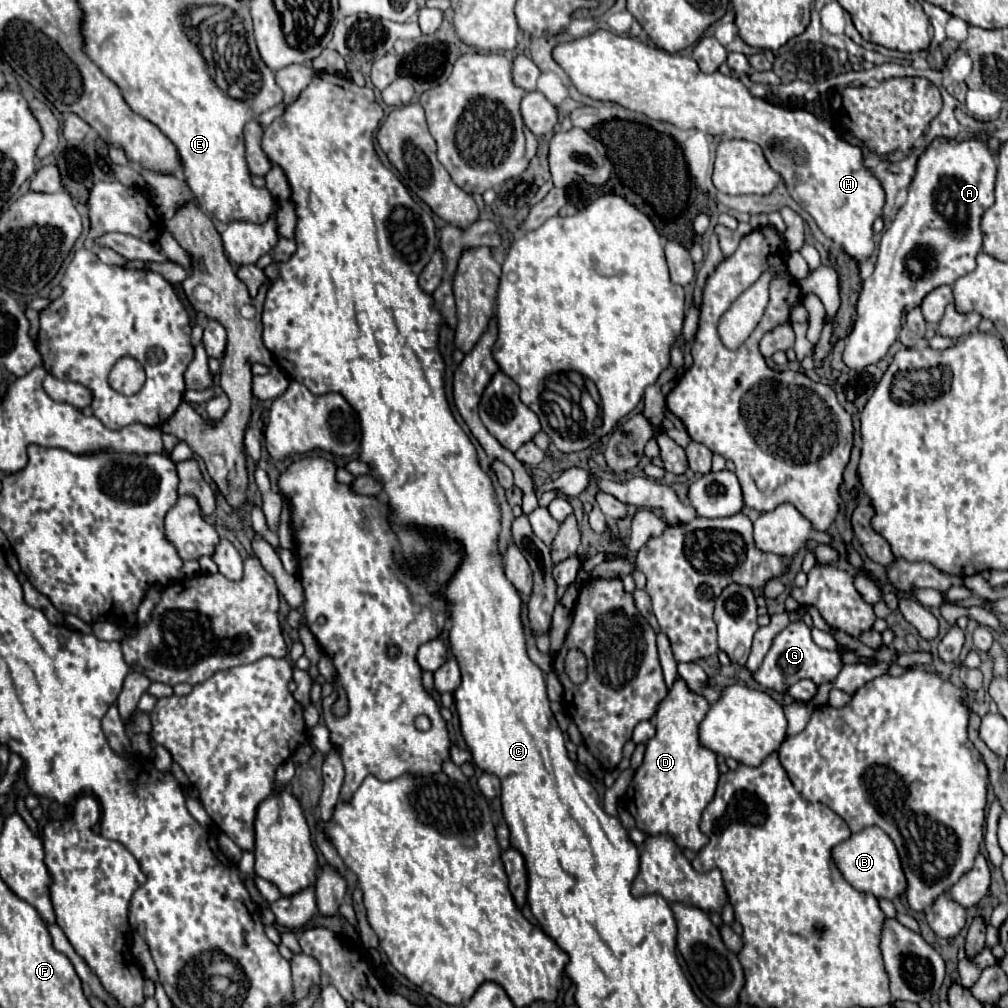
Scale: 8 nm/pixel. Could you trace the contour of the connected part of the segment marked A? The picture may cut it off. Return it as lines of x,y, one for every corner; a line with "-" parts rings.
935,140
925,150
925,154
917,162
917,172
909,186
909,194
905,204
899,208
895,220
885,230
877,264
873,274
863,282
859,302
857,302
857,320
847,338
843,350
843,362
853,370
863,370
869,364
885,358
891,344
897,342
901,330
901,318
905,314
907,304
921,304
923,298
947,284
953,286
957,278
971,272
975,268
975,256
981,250
981,216
995,202
993,196
995,186
995,156
987,148
985,142
979,140

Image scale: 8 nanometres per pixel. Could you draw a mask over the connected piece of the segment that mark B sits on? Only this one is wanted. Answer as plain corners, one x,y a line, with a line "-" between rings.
867,826
859,832
853,832
847,840
833,848
833,862
837,864
843,878
857,890
869,892
877,898
893,900
905,892
905,874
901,870
901,862
891,838
877,826

